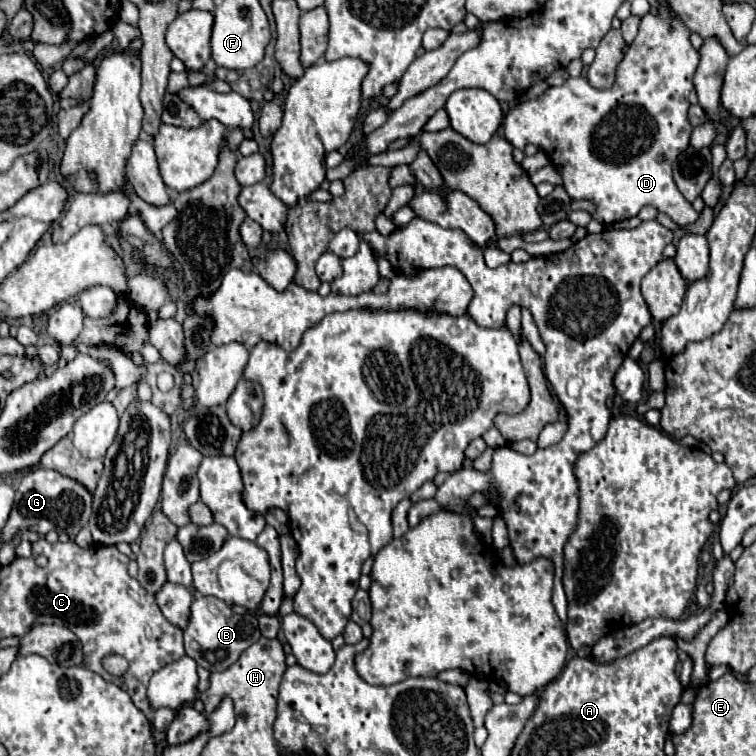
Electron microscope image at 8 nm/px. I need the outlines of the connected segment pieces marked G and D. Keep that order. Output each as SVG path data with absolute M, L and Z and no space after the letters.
M32 469L28 475L22 477L10 519L2 531L2 541L8 543L18 531L36 531L46 535L48 531L58 531L66 535L76 535L90 519L92 513L92 495L76 481L52 471L52 469Z
M660 7L660 15L646 13L640 23L638 37L628 47L624 61L618 65L618 79L612 89L600 91L590 87L584 77L570 77L560 87L548 87L538 99L522 101L512 107L502 121L504 137L518 149L528 143L538 145L562 177L562 185L572 201L590 201L596 211L592 219L602 225L624 221L646 205L656 207L680 225L694 223L698 213L684 199L672 179L672 164L676 157L688 147L692 125L688 121L688 95L694 89L692 77L698 67L700 55L690 45L690 29L672 17L666 7Z

